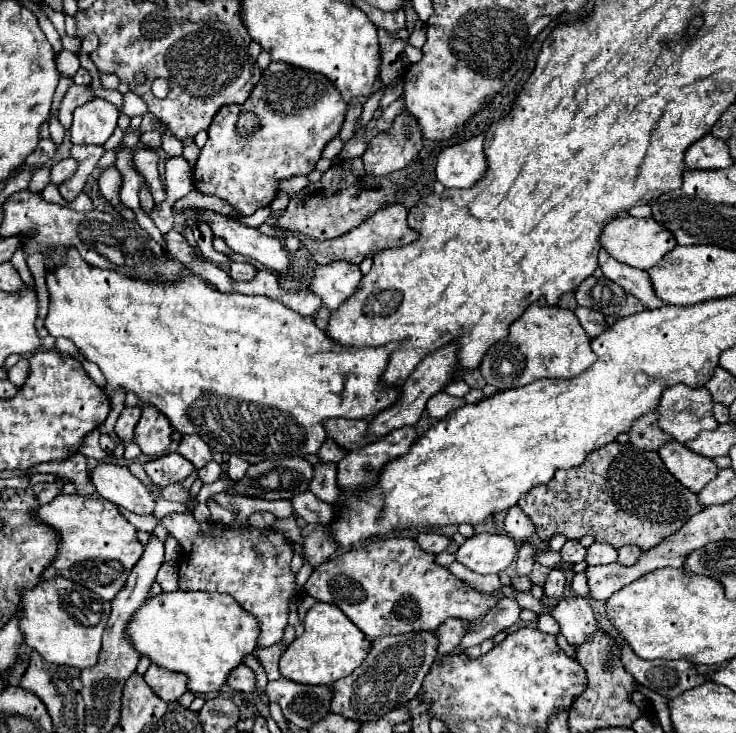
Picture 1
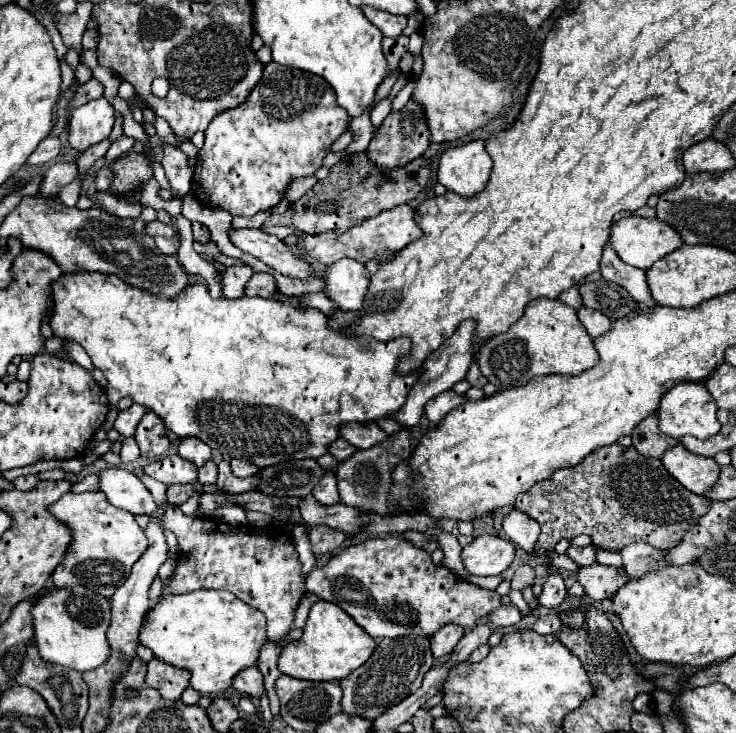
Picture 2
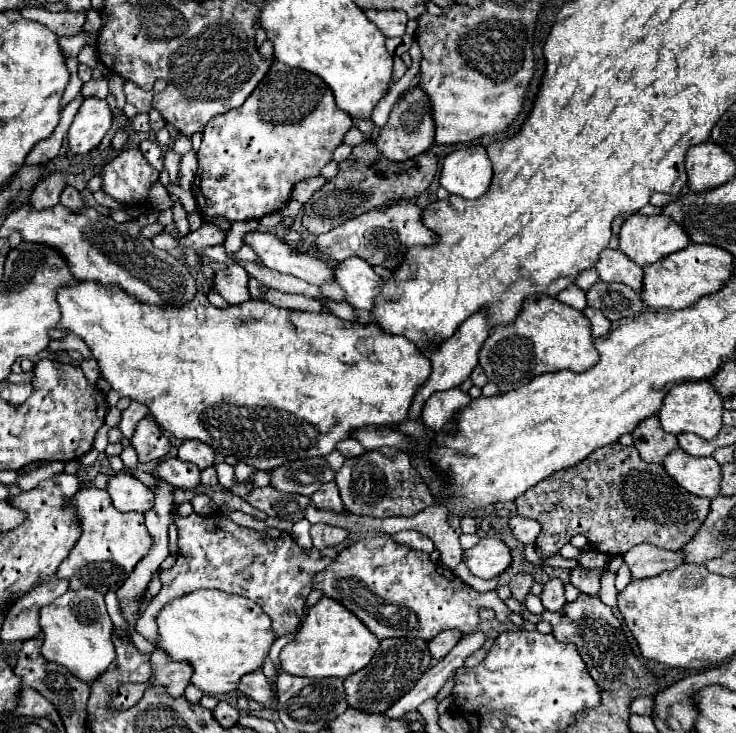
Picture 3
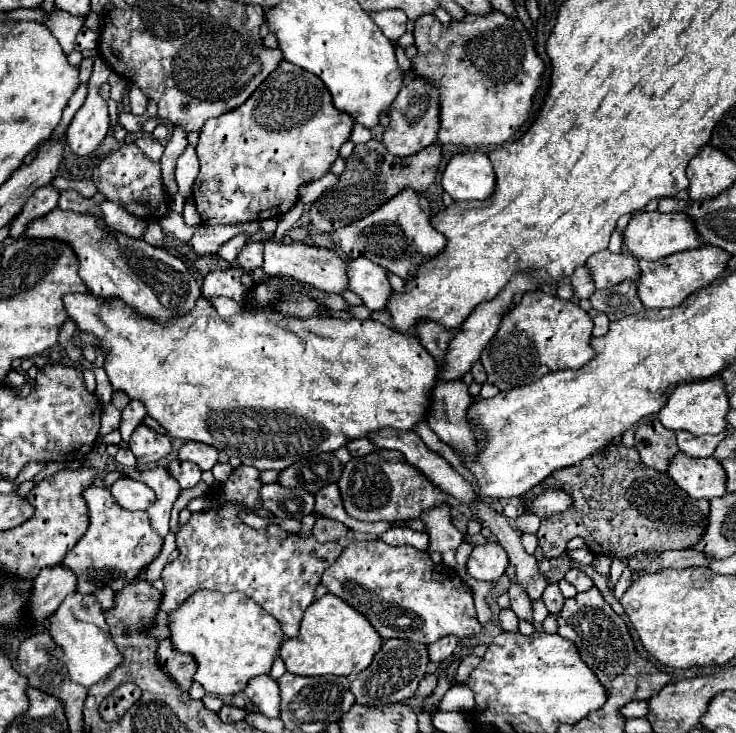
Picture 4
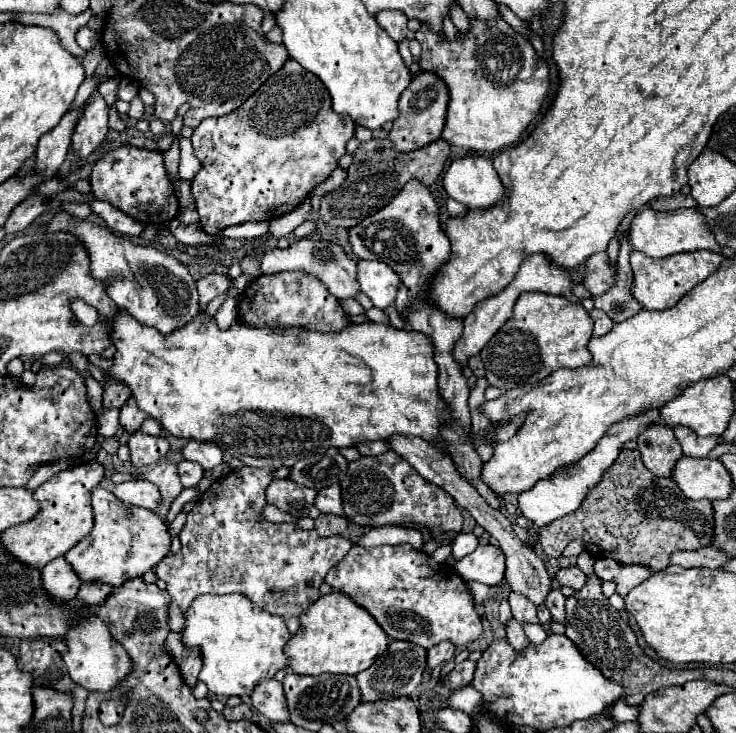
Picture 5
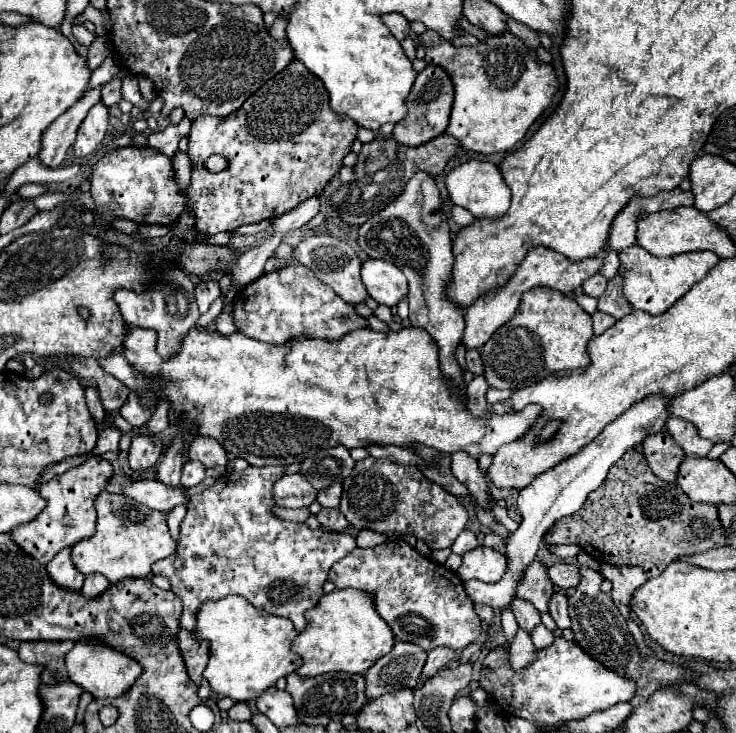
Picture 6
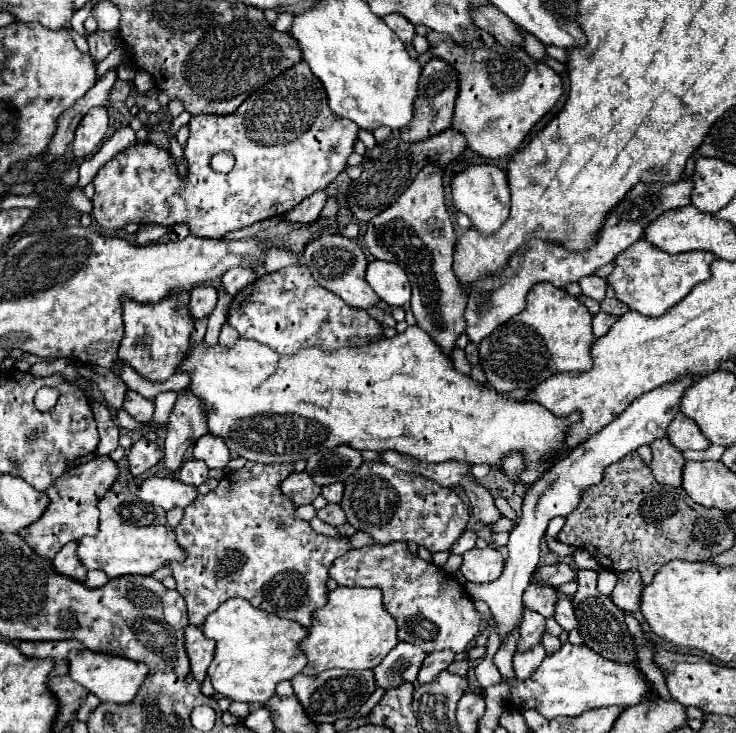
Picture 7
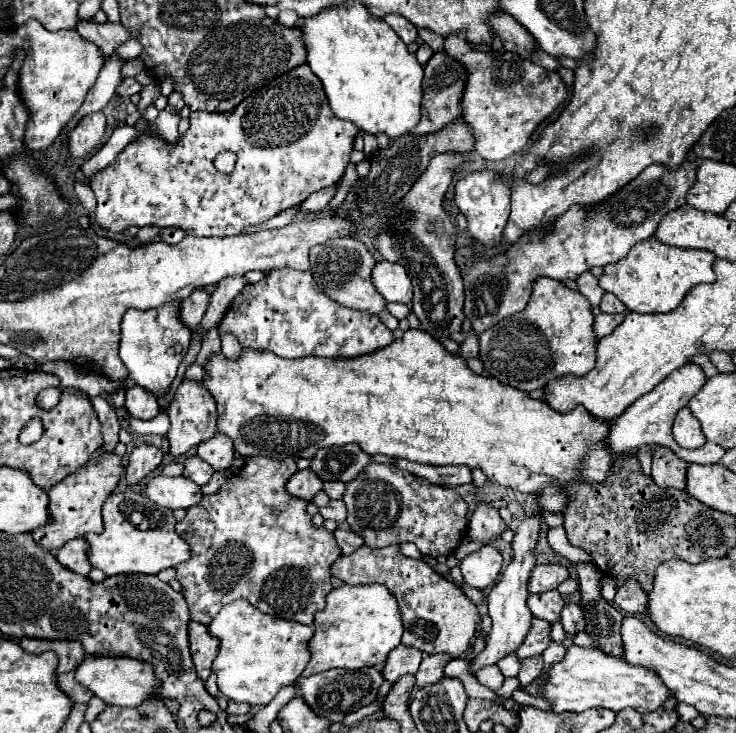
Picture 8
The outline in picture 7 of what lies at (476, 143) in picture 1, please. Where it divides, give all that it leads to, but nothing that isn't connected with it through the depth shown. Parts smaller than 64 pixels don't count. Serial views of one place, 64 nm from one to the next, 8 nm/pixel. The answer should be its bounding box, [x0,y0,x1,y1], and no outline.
[452,164,510,236]

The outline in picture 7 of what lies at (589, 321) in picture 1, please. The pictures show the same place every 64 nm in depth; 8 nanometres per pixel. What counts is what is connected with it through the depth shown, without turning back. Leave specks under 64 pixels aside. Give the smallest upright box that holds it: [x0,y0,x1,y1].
[594,312,618,338]

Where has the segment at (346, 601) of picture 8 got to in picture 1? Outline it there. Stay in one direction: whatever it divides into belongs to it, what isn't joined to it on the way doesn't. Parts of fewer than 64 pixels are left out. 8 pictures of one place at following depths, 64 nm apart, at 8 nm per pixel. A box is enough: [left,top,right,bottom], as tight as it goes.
[280,602,372,684]

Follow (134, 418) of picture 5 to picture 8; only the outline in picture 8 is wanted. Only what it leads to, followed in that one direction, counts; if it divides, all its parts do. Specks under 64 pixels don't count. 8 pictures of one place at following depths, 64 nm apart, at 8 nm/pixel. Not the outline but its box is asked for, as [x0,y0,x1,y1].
[126,386,160,420]

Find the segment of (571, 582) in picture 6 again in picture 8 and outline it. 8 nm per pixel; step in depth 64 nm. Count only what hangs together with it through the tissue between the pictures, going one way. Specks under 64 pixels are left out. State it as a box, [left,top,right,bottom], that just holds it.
[528,564,570,594]

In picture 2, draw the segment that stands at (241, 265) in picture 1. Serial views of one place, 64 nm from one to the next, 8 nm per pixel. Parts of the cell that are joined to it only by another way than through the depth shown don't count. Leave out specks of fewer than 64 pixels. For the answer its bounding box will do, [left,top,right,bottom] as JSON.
[220,266,252,300]

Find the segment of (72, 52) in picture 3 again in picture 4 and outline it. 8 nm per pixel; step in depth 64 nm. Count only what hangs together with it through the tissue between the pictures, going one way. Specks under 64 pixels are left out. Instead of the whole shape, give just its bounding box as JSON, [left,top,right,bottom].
[76,28,98,50]

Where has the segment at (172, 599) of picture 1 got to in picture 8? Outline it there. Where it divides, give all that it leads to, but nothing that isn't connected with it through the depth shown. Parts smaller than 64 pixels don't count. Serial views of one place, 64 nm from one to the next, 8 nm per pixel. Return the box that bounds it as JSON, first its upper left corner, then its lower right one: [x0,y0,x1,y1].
[208,600,314,706]

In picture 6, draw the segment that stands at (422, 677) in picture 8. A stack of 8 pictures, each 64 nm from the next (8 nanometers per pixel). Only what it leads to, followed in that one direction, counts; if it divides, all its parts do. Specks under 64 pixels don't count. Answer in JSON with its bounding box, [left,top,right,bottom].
[422,648,454,678]

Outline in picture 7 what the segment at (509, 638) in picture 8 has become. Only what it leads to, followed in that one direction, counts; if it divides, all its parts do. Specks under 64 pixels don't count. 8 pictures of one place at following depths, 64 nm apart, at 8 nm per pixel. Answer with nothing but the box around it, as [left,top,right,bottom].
[466,374,698,644]

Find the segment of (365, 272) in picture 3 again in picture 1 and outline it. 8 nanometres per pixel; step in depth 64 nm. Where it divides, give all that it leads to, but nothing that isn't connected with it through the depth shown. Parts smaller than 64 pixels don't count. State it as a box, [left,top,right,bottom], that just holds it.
[312,260,362,310]

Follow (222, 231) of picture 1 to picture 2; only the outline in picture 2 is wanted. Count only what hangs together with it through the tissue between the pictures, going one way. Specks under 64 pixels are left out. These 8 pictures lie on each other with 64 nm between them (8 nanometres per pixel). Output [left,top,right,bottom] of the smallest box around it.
[228,230,316,280]

